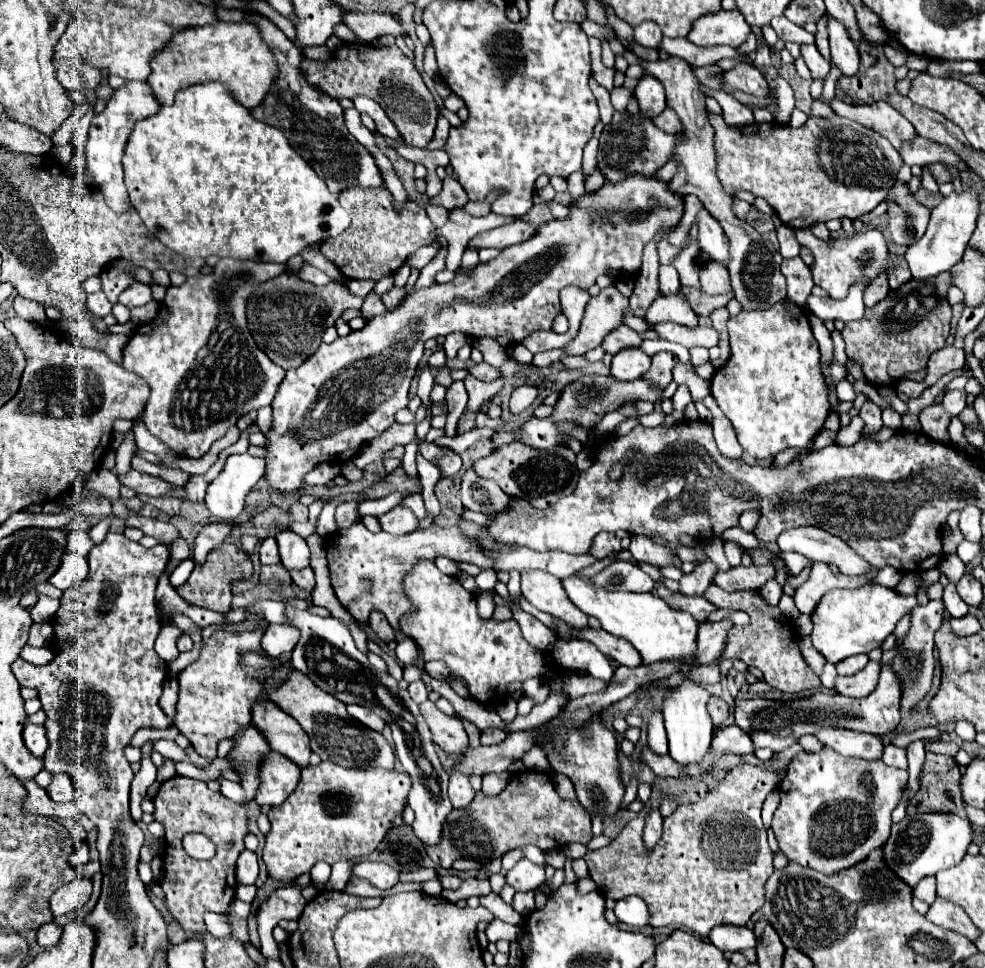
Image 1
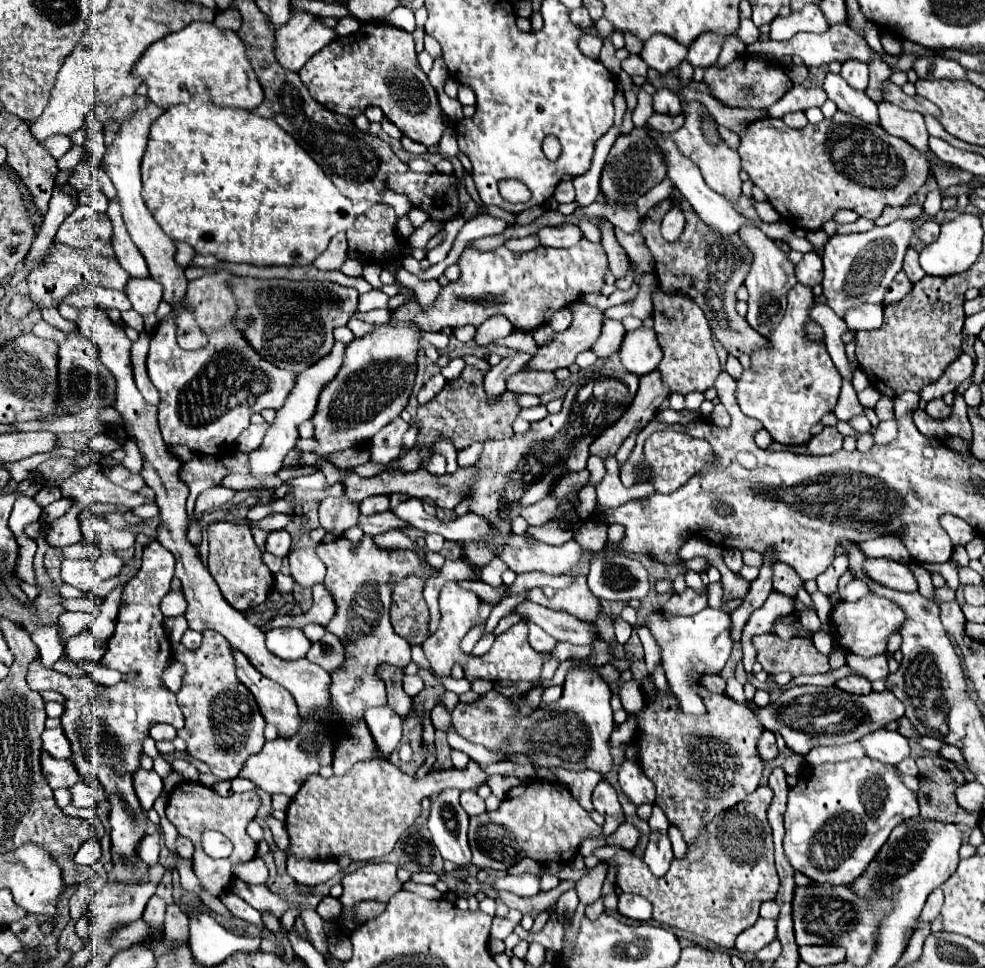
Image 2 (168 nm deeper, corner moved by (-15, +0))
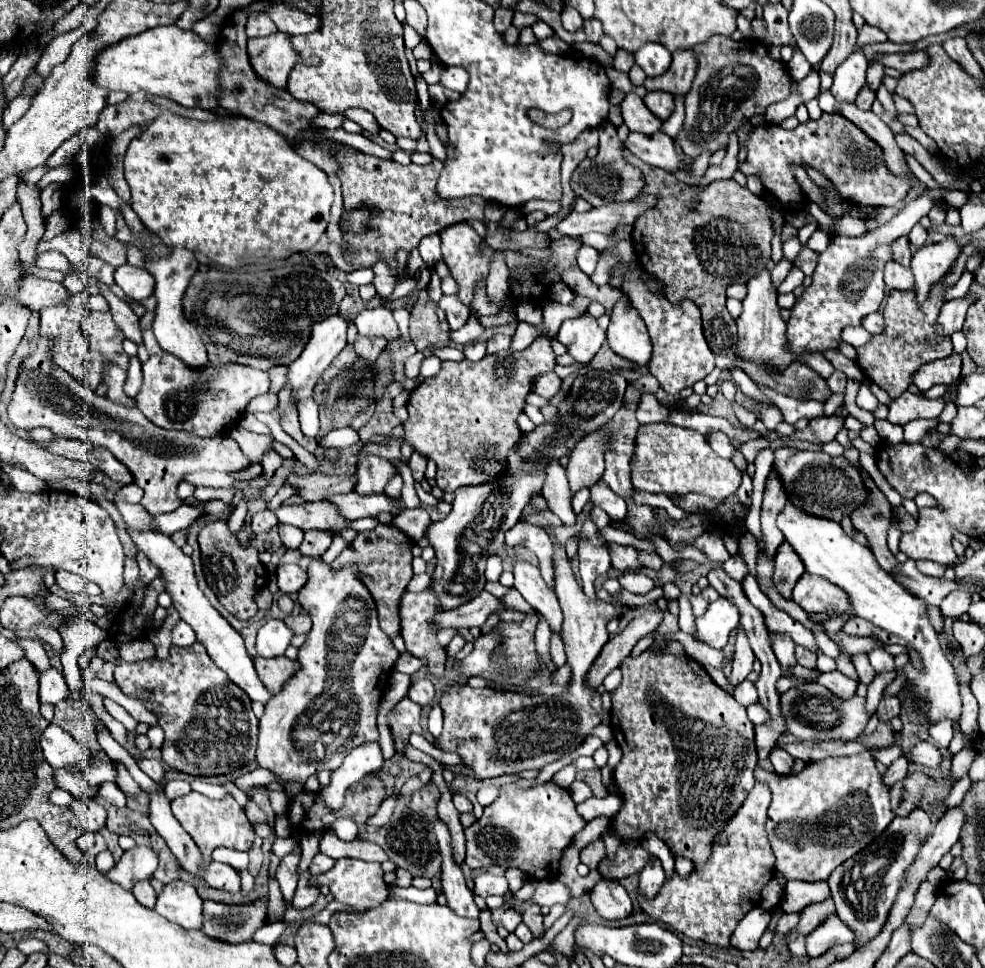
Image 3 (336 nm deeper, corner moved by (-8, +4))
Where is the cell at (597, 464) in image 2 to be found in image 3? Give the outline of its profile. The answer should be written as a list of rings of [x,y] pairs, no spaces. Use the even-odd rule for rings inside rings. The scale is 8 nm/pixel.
[[[518,523],[518,525],[514,525],[508,531],[506,545],[508,547],[524,545],[530,551],[534,551],[536,557],[540,559],[540,575],[546,581],[546,585],[552,587],[552,583],[554,583],[554,573],[552,573],[552,543],[550,543],[548,533],[542,527],[530,525],[530,523]]]

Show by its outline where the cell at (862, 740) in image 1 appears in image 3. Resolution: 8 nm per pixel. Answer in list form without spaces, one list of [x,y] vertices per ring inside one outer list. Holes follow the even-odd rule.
[[[920,741],[920,743],[910,751],[910,759],[912,759],[914,763],[926,765],[926,767],[936,767],[936,765],[940,765],[942,755],[940,755],[938,747],[934,747],[932,743]]]

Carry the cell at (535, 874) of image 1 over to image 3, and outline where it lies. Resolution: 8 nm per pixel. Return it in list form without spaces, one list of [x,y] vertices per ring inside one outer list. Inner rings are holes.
[[[480,873],[474,879],[474,895],[490,897],[490,895],[506,895],[508,881],[504,875],[492,875],[492,873]]]

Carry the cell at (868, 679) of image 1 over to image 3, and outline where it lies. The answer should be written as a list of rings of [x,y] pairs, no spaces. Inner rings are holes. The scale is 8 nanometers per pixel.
[[[832,671],[832,673],[822,673],[816,683],[820,683],[822,687],[826,687],[830,693],[834,693],[840,699],[850,699],[856,693],[858,683],[852,681],[850,677],[842,675],[840,671]]]

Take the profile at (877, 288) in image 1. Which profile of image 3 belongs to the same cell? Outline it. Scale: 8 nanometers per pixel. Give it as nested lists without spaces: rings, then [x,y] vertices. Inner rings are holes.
[[[888,261],[884,267],[884,281],[890,289],[912,289],[914,277],[910,267],[900,265],[898,261]]]

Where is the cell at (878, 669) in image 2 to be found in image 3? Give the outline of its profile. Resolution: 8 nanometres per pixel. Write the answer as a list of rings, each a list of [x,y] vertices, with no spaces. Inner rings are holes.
[[[874,649],[868,657],[870,657],[870,663],[872,663],[872,667],[876,669],[876,673],[896,671],[896,667],[894,667],[894,655],[886,653],[884,649]]]

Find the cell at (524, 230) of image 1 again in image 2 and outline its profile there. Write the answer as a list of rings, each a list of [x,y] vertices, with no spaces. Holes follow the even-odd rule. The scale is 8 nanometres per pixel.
[[[555,225],[555,227],[541,227],[537,239],[543,247],[573,247],[583,237],[577,225]]]

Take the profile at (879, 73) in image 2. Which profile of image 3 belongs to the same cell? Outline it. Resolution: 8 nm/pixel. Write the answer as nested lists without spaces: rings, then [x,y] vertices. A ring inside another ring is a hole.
[[[864,87],[864,89],[858,93],[856,105],[858,105],[858,109],[862,109],[862,111],[870,111],[870,105],[874,103],[874,99],[876,99],[876,95],[874,95],[868,87]]]

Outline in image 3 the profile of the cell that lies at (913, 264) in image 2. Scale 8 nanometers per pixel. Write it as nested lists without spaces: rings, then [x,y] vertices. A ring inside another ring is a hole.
[[[906,235],[898,237],[896,241],[892,241],[892,259],[900,261],[902,265],[910,265],[912,253],[910,253],[910,243],[908,243]]]

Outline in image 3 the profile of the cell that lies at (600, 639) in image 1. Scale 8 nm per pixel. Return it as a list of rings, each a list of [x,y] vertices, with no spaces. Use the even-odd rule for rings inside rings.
[[[482,591],[478,597],[474,597],[470,603],[460,605],[452,611],[436,613],[434,629],[460,629],[460,627],[480,627],[490,613],[504,611],[500,599],[490,595],[488,591]]]

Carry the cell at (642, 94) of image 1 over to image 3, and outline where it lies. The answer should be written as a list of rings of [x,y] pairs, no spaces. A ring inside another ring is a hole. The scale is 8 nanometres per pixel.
[[[650,91],[644,97],[644,103],[662,121],[666,121],[674,111],[674,97],[670,93],[664,93],[664,91]]]

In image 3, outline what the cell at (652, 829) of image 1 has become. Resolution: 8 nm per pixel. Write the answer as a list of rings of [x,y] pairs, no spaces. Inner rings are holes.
[[[652,857],[648,861],[648,865],[644,867],[644,871],[640,873],[640,885],[638,885],[638,889],[640,889],[640,893],[644,897],[652,899],[660,891],[660,887],[664,885],[664,881],[666,881],[666,877],[664,877],[662,863]]]

